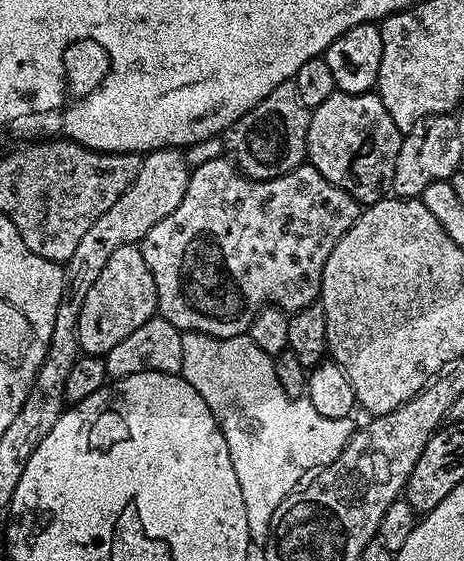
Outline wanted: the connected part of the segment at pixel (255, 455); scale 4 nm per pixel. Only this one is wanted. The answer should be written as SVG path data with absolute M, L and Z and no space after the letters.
M184 332L181 338L181 366L183 379L193 386L193 390L197 390L197 394L201 394L201 398L205 398L205 406L209 406L229 446L229 458L233 458L233 470L237 473L241 498L245 502L245 518L249 518L252 545L266 545L277 506L281 506L285 497L300 487L309 474L329 466L339 457L355 433L356 421L353 422L351 416L319 420L317 410L313 410L307 399L285 394L285 390L281 390L281 382L277 382L273 357L253 343L247 334L221 338L200 332Z

